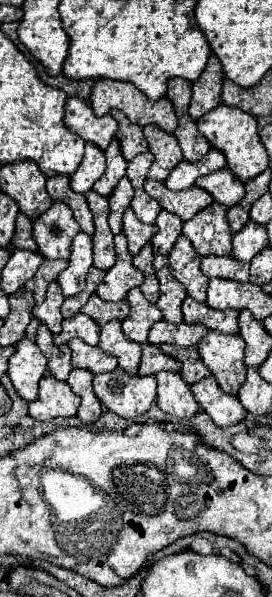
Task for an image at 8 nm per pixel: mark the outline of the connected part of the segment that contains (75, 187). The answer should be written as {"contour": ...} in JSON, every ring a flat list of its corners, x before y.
{"contour":[[86,143,84,159,82,159,80,167,76,169,76,173,70,175,70,187,72,187,72,191,76,191,76,193,90,191,92,185,102,177,104,169,106,169,104,153,94,143]]}

